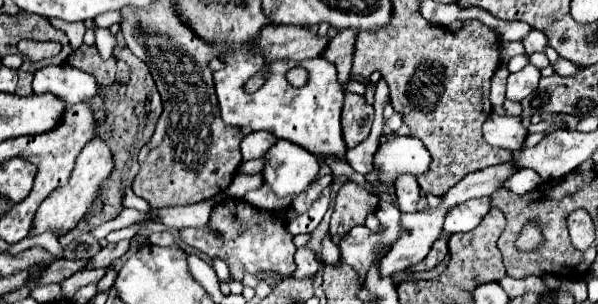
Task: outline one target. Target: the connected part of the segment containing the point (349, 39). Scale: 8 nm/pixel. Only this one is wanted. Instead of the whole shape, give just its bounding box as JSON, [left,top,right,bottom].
[324,30,358,88]

